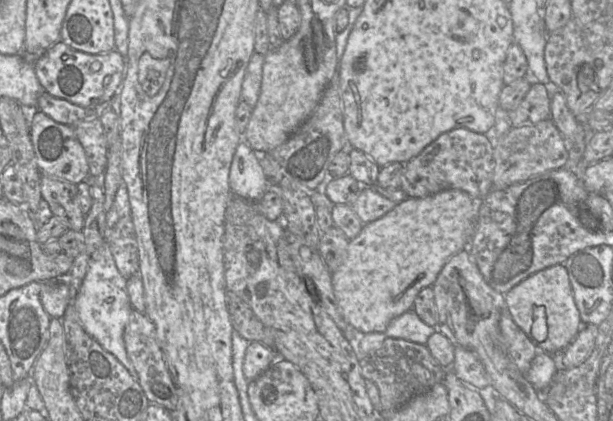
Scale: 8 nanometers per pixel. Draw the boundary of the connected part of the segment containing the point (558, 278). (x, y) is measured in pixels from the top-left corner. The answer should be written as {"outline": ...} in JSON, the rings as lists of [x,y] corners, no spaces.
{"outline":[[[555,264],[530,275],[504,296],[505,309],[515,323],[536,347],[549,354],[561,354],[583,325],[564,264]]]}

